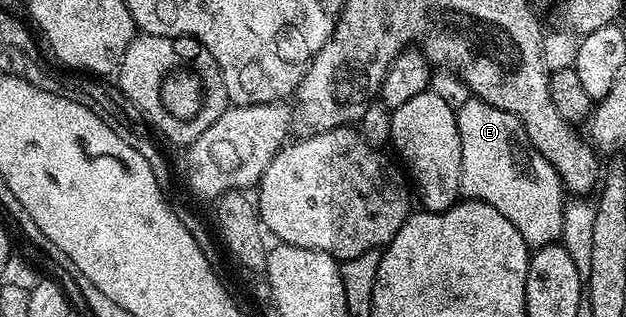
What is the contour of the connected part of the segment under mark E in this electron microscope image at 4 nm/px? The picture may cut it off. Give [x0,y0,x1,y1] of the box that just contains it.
[457,98,565,246]

